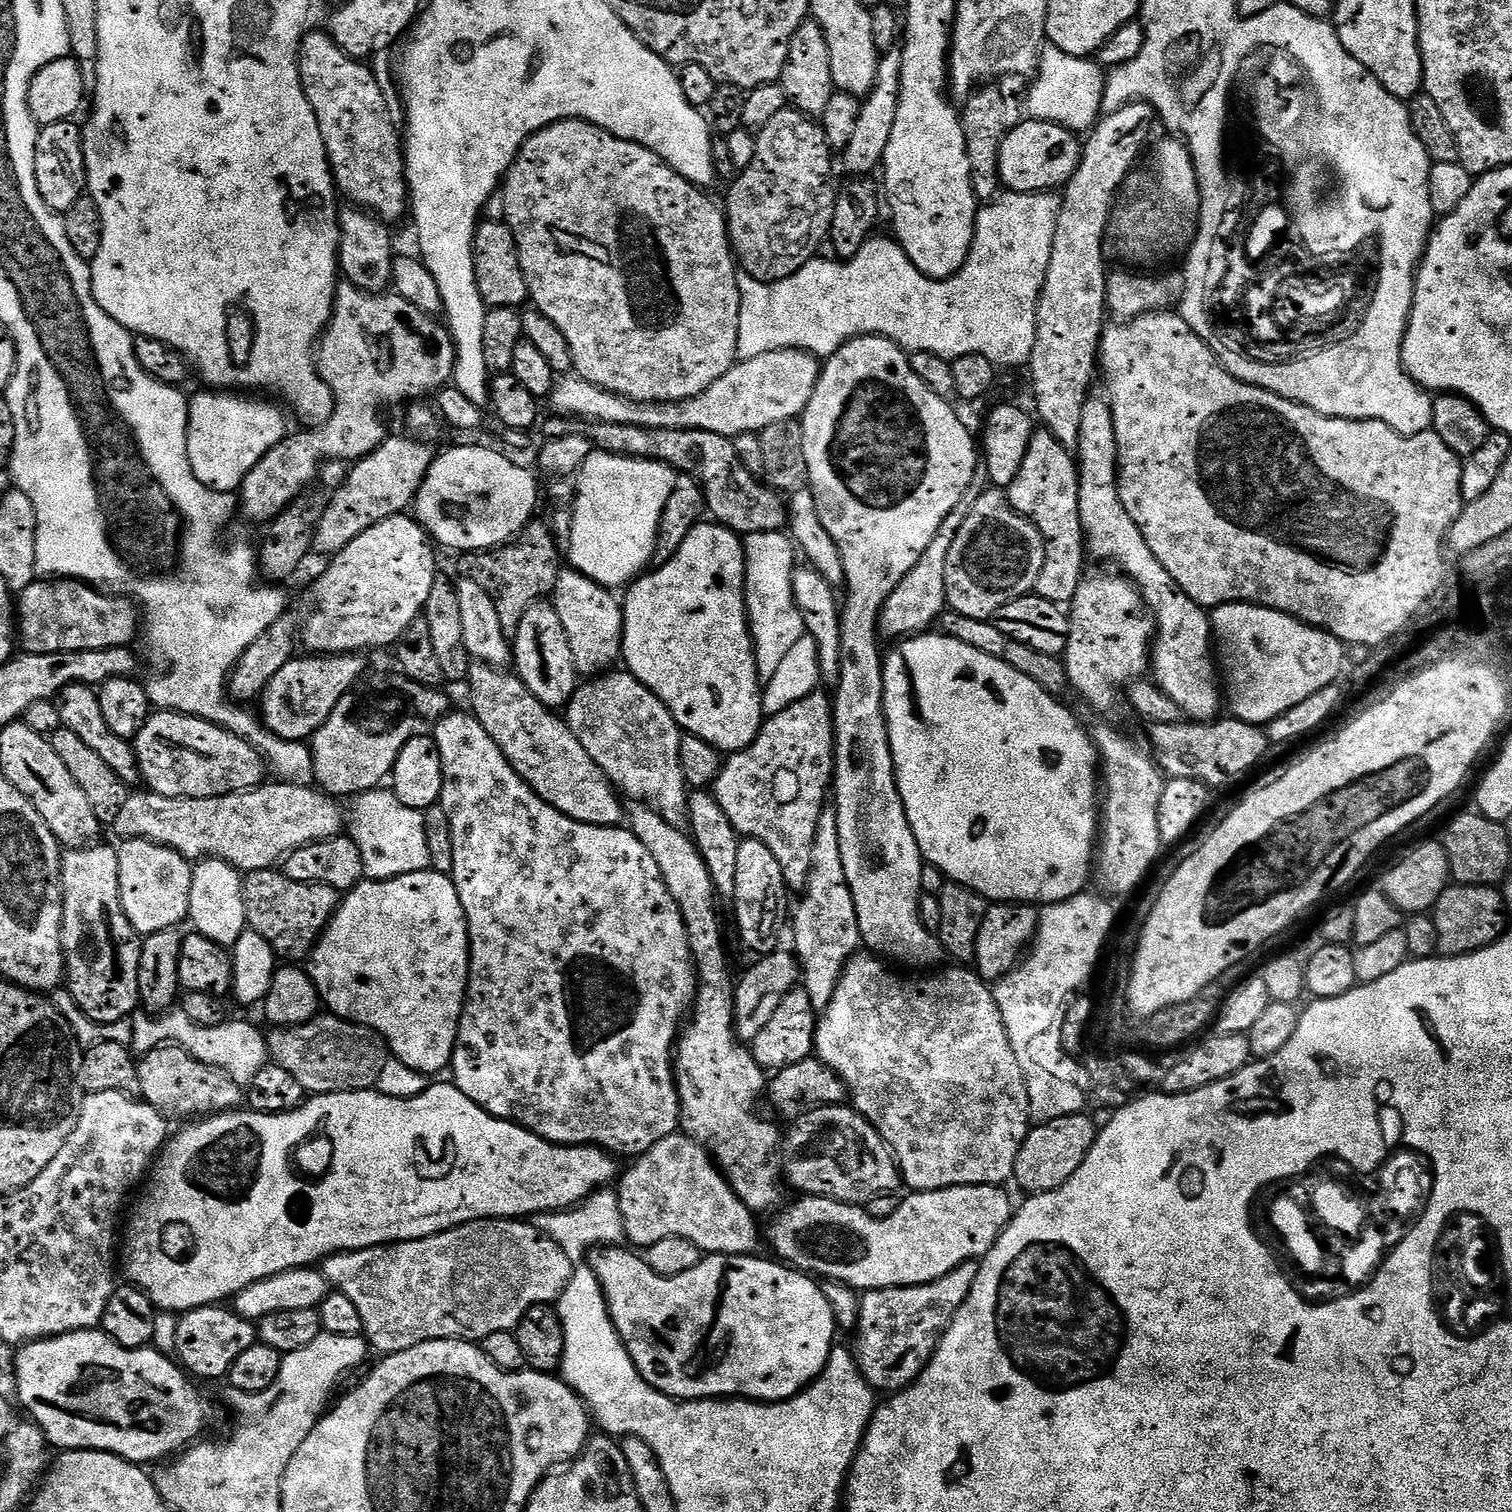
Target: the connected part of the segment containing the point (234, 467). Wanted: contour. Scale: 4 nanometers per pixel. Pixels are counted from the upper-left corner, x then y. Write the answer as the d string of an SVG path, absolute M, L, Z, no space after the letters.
M232 390L200 391L204 392L188 401L188 461L198 482L214 492L232 494L260 459L284 440L289 431L284 421L285 409L271 399L253 398Z

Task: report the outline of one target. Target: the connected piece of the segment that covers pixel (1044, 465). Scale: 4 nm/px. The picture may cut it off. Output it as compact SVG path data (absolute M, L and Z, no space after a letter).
M1036 430L1030 438L1030 450L1026 450L1026 458L1022 458L1022 470L1018 470L1014 482L1010 482L1006 490L1012 510L1026 517L1044 539L1046 558L1042 574L1038 574L1035 595L1061 606L1071 605L1086 575L1086 541L1078 506L1079 485L1077 457L1061 446L1054 434L1047 430Z

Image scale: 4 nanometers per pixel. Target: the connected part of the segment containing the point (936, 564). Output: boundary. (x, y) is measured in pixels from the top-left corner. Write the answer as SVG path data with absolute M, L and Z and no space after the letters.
M977 478L962 494L958 506L942 518L942 526L938 526L938 534L934 534L934 539L930 541L930 546L922 550L922 558L914 562L910 574L894 586L894 590L886 598L886 602L880 611L878 621L878 632L881 637L889 636L892 642L899 642L909 636L918 636L929 631L931 624L935 625L940 617L944 615L948 608L948 599L946 598L946 558L950 555L950 546L954 546L954 538L958 538L958 530L962 530L962 522L966 522L966 514L978 502L978 498L986 490L986 484L983 479Z

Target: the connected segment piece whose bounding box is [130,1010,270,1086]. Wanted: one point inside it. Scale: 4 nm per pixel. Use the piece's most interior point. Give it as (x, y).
(237, 1048)

